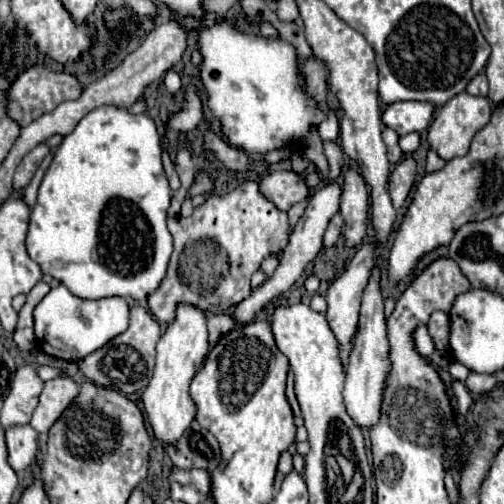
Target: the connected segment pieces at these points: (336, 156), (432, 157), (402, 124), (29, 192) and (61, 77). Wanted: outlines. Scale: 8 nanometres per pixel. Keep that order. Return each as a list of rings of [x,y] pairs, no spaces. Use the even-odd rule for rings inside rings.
[[[327,142],[325,144],[325,156],[329,160],[329,166],[331,166],[331,180],[337,180],[341,176],[341,170],[343,170],[343,150],[335,144],[335,142]]]
[[[429,150],[429,154],[427,154],[427,166],[425,166],[425,170],[427,172],[437,172],[437,170],[441,170],[445,166],[445,160],[435,152],[435,150]]]
[[[395,102],[383,112],[383,122],[399,136],[427,130],[435,106],[427,102]]]
[[[49,152],[49,156],[41,162],[41,166],[37,168],[37,172],[35,172],[33,180],[31,180],[31,182],[29,182],[29,186],[23,190],[23,200],[27,202],[27,206],[29,206],[29,208],[33,208],[33,206],[35,206],[37,188],[39,188],[39,184],[41,184],[41,180],[43,180],[43,176],[45,176],[45,172],[47,172],[47,168],[49,168],[51,160],[53,160],[53,152]]]
[[[33,66],[25,70],[7,92],[7,114],[19,124],[31,124],[41,114],[55,110],[65,100],[75,100],[81,94],[81,84],[67,72],[51,72],[45,66]]]

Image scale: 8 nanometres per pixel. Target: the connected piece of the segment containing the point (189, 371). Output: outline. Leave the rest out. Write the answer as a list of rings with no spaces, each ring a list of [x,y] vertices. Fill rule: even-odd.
[[[177,304],[173,322],[167,326],[161,340],[157,342],[155,370],[141,398],[155,438],[159,438],[161,442],[177,442],[195,418],[195,404],[189,396],[189,384],[209,352],[207,336],[207,314],[193,304]]]

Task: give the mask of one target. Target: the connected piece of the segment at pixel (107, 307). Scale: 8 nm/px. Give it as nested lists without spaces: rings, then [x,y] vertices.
[[[65,286],[53,288],[33,312],[33,330],[35,330],[35,344],[49,356],[61,360],[79,362],[87,354],[103,348],[107,340],[113,340],[121,332],[127,330],[129,324],[129,304],[121,296],[101,298],[101,300],[83,300],[73,296]]]

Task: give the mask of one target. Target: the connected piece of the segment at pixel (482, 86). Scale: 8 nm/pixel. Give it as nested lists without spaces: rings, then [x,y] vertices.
[[[479,72],[471,82],[469,82],[469,94],[473,96],[487,96],[489,84],[487,84],[487,76],[483,72]]]

